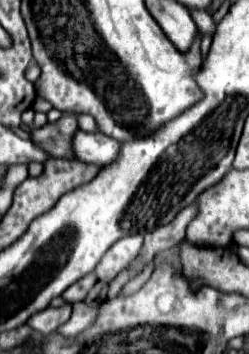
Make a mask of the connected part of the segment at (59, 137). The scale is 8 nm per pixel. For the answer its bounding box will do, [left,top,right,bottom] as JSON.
[30,113,78,157]

